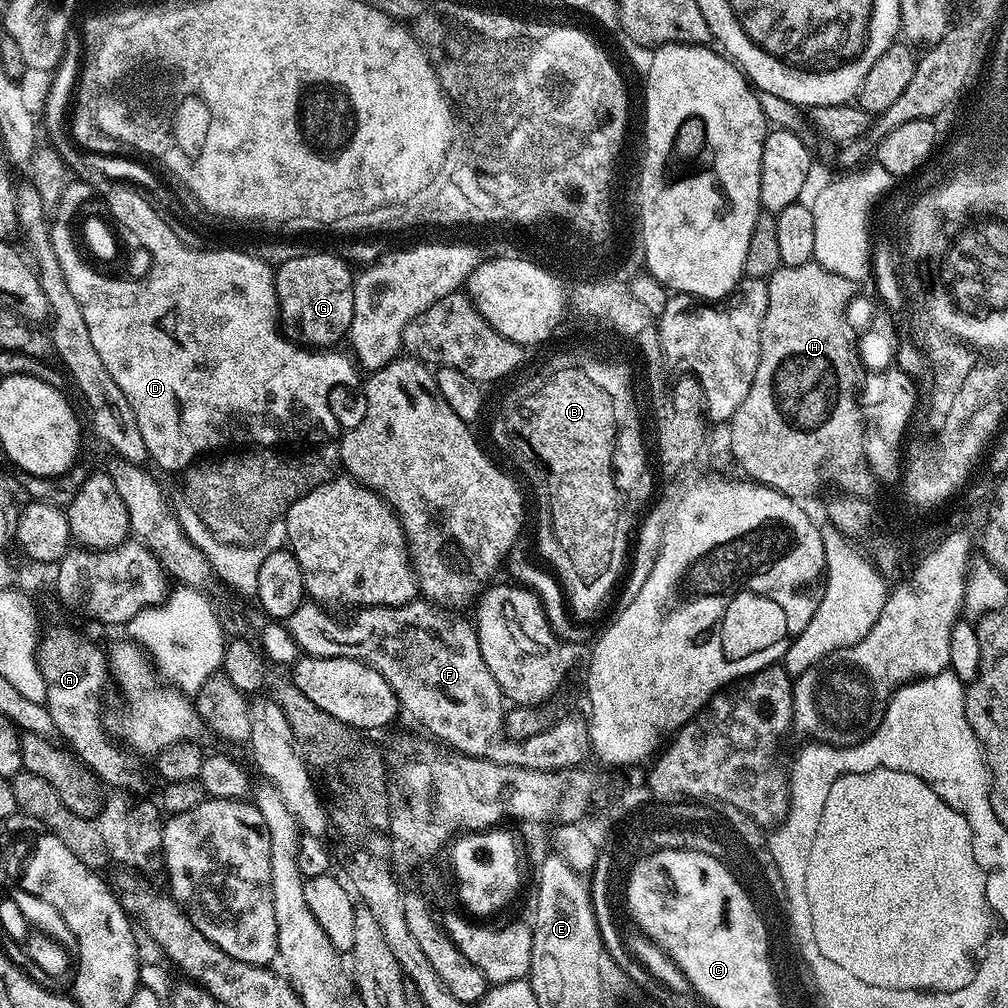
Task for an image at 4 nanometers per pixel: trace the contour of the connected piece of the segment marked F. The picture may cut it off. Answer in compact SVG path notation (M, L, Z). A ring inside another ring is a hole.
M417 598L408 604L402 604L398 607L361 607L359 612L354 618L344 622L334 620L323 608L321 603L313 600L306 600L300 604L298 610L294 614L288 616L286 625L291 636L295 639L297 645L299 645L301 651L307 656L314 657L348 657L354 661L360 661L364 665L370 666L371 669L378 671L378 674L382 674L386 678L394 690L395 696L400 702L401 709L409 716L416 720L420 725L424 726L436 739L443 745L450 747L456 747L456 740L449 740L448 736L452 736L452 732L468 732L468 724L472 724L472 716L484 716L484 720L476 720L476 724L496 724L496 716L506 715L506 697L498 686L497 679L494 678L486 666L485 659L482 658L481 646L478 642L477 632L475 625L468 619L460 618L458 616L452 616L446 612L445 609L434 605L431 601Z

